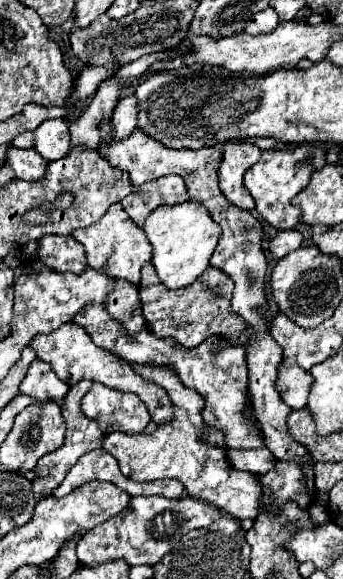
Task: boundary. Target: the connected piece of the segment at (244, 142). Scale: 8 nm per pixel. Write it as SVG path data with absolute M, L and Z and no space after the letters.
M231 139L223 143L223 159L217 169L219 187L223 195L241 209L255 209L251 193L243 185L243 173L259 161L261 149L249 139Z

